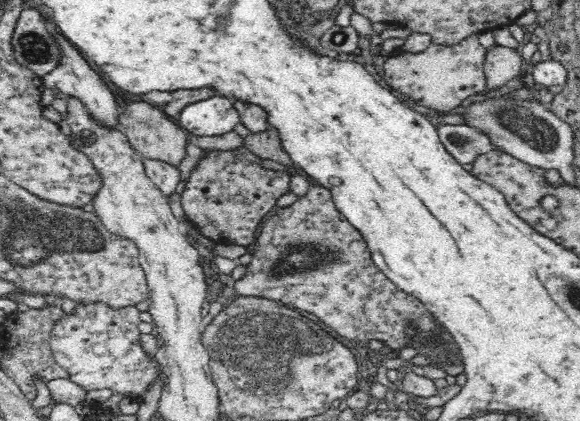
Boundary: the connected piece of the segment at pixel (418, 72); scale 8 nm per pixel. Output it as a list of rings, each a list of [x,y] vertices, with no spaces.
[[[481,32],[471,33],[453,45],[432,42],[423,51],[404,48],[389,54],[383,63],[383,79],[393,89],[412,97],[419,105],[445,113],[460,105],[463,99],[484,91],[488,85],[485,60],[488,49],[480,42]]]

